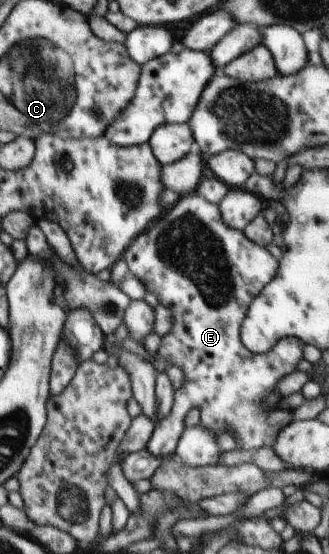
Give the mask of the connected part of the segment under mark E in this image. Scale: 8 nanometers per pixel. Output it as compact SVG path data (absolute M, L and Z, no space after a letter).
M196 192L183 195L179 198L178 204L172 208L167 208L163 215L149 225L147 230L143 231L139 238L136 238L131 244L131 248L122 254L122 258L127 263L129 268L128 273L136 276L144 285L149 293L153 293L160 302L161 305L165 305L171 308L174 316L174 326L171 327L171 332L166 334L161 341L159 347L159 357L154 358L154 367L157 373L165 373L167 366L177 366L181 368L184 374L183 385L179 389L174 389L174 408L171 412L159 423L156 423L153 434L148 440L146 448L158 457L166 457L171 453L176 452L178 440L180 439L181 430L184 426L184 417L192 409L196 408L200 412L200 424L209 431L215 433L228 432L234 437L239 449L258 449L261 447L272 448L276 441L277 435L282 428L285 428L291 421L294 420L294 410L284 409L278 407L280 402L283 400L281 395L278 395L275 390L276 383L287 375L297 371L297 364L303 360L303 347L304 342L300 341L297 337L285 337L279 342L275 343L271 350L264 353L252 353L247 347L244 346L240 339L240 326L243 320L245 320L249 305L255 300L255 297L265 288L268 282L273 280L273 277L277 274L278 261L269 253L269 251L257 243L254 243L251 239L248 239L243 231L232 229L228 227L222 219L220 208L218 204L209 202L206 198L201 198Z

